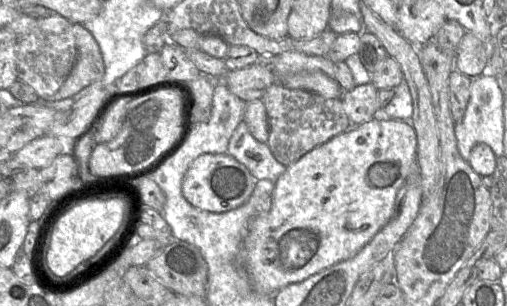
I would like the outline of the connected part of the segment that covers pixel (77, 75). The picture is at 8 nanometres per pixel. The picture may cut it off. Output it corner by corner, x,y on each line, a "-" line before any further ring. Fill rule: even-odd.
73,23
73,34
77,48
75,65
59,90
49,99
39,99
40,101
54,102
72,98
80,90
104,76
103,57
93,35
81,23

